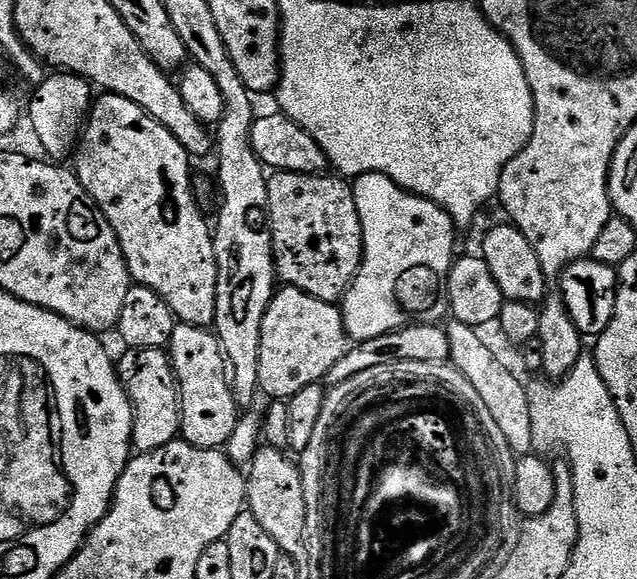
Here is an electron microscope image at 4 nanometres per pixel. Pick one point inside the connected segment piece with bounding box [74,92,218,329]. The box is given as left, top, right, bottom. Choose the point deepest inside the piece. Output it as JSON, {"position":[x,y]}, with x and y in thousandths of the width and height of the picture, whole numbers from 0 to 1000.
{"position":[214,295]}

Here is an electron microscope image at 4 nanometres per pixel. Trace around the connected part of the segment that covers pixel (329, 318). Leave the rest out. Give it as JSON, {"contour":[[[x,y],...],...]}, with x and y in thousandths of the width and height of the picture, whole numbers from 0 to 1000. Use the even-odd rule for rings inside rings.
{"contour":[[[441,496],[411,549],[405,618],[408,677],[427,691],[451,693],[468,674],[502,663],[513,642],[549,601],[540,549],[527,525],[513,525],[466,497]]]}

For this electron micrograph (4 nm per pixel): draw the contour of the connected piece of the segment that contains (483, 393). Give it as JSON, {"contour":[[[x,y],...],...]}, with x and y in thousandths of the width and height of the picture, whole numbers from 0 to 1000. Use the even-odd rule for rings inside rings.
{"contour":[[[708,551],[697,568],[706,591],[706,622],[711,634],[741,660],[741,667],[754,682],[754,689],[763,696],[766,708],[772,712],[774,722],[797,760],[807,784],[812,789],[834,786],[840,775],[837,770],[841,765],[841,755],[837,750],[837,729],[832,725],[827,672],[819,668],[794,641],[791,632],[785,630],[774,610],[749,585],[743,566]]]}

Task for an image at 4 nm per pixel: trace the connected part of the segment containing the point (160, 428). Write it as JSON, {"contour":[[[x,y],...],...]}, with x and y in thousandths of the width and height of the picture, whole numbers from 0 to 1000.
{"contour":[[[201,601],[196,615],[185,622],[188,663],[198,674],[207,698],[207,772],[215,782],[254,777],[284,751],[283,743],[283,667],[276,661],[276,641],[270,637],[268,613],[256,601]]]}

